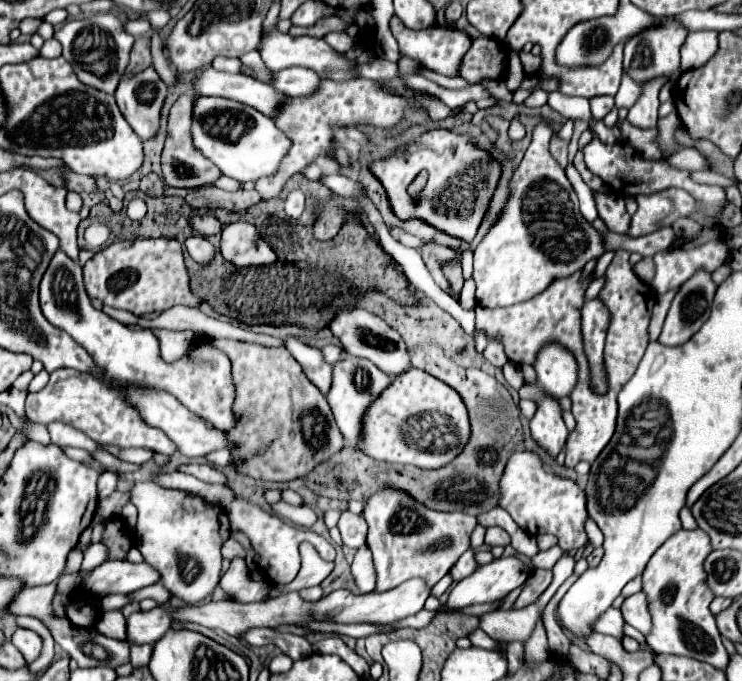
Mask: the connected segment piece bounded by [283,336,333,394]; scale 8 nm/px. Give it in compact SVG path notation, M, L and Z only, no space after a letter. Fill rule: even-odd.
M287 336L283 340L285 348L291 352L291 356L303 366L305 376L323 392L327 394L327 390L331 388L331 364L327 364L321 356L319 348L313 348L305 342L301 342L295 336Z

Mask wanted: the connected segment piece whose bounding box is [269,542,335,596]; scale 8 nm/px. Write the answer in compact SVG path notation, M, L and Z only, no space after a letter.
M303 542L299 547L301 554L301 569L297 577L287 586L269 586L269 594L277 596L283 592L299 592L301 588L320 585L331 572L334 562L321 559L315 548L308 542Z

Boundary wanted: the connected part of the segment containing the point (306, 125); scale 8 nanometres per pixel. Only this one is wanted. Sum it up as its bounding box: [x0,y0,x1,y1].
[255,78,423,198]

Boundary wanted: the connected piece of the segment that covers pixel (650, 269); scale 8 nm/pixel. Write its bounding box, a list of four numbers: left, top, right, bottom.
[633,257,655,284]

